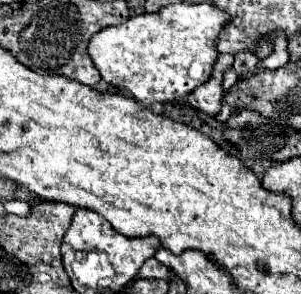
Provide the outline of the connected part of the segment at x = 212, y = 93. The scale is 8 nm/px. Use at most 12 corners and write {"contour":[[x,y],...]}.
{"contour":[[220,55],[206,83],[188,95],[188,103],[216,115],[222,103],[224,73],[232,55]]}

